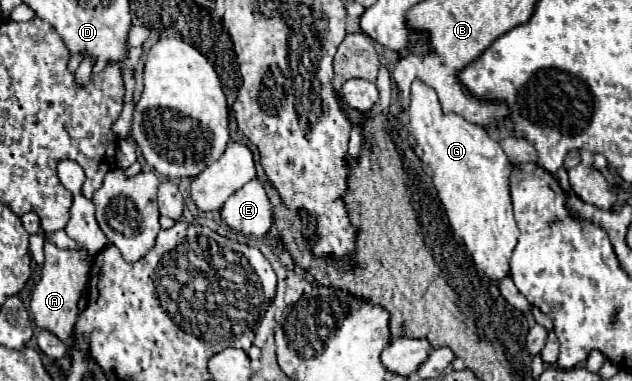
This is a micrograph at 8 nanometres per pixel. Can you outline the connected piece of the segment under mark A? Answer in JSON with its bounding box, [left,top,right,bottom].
[31,242,89,344]

